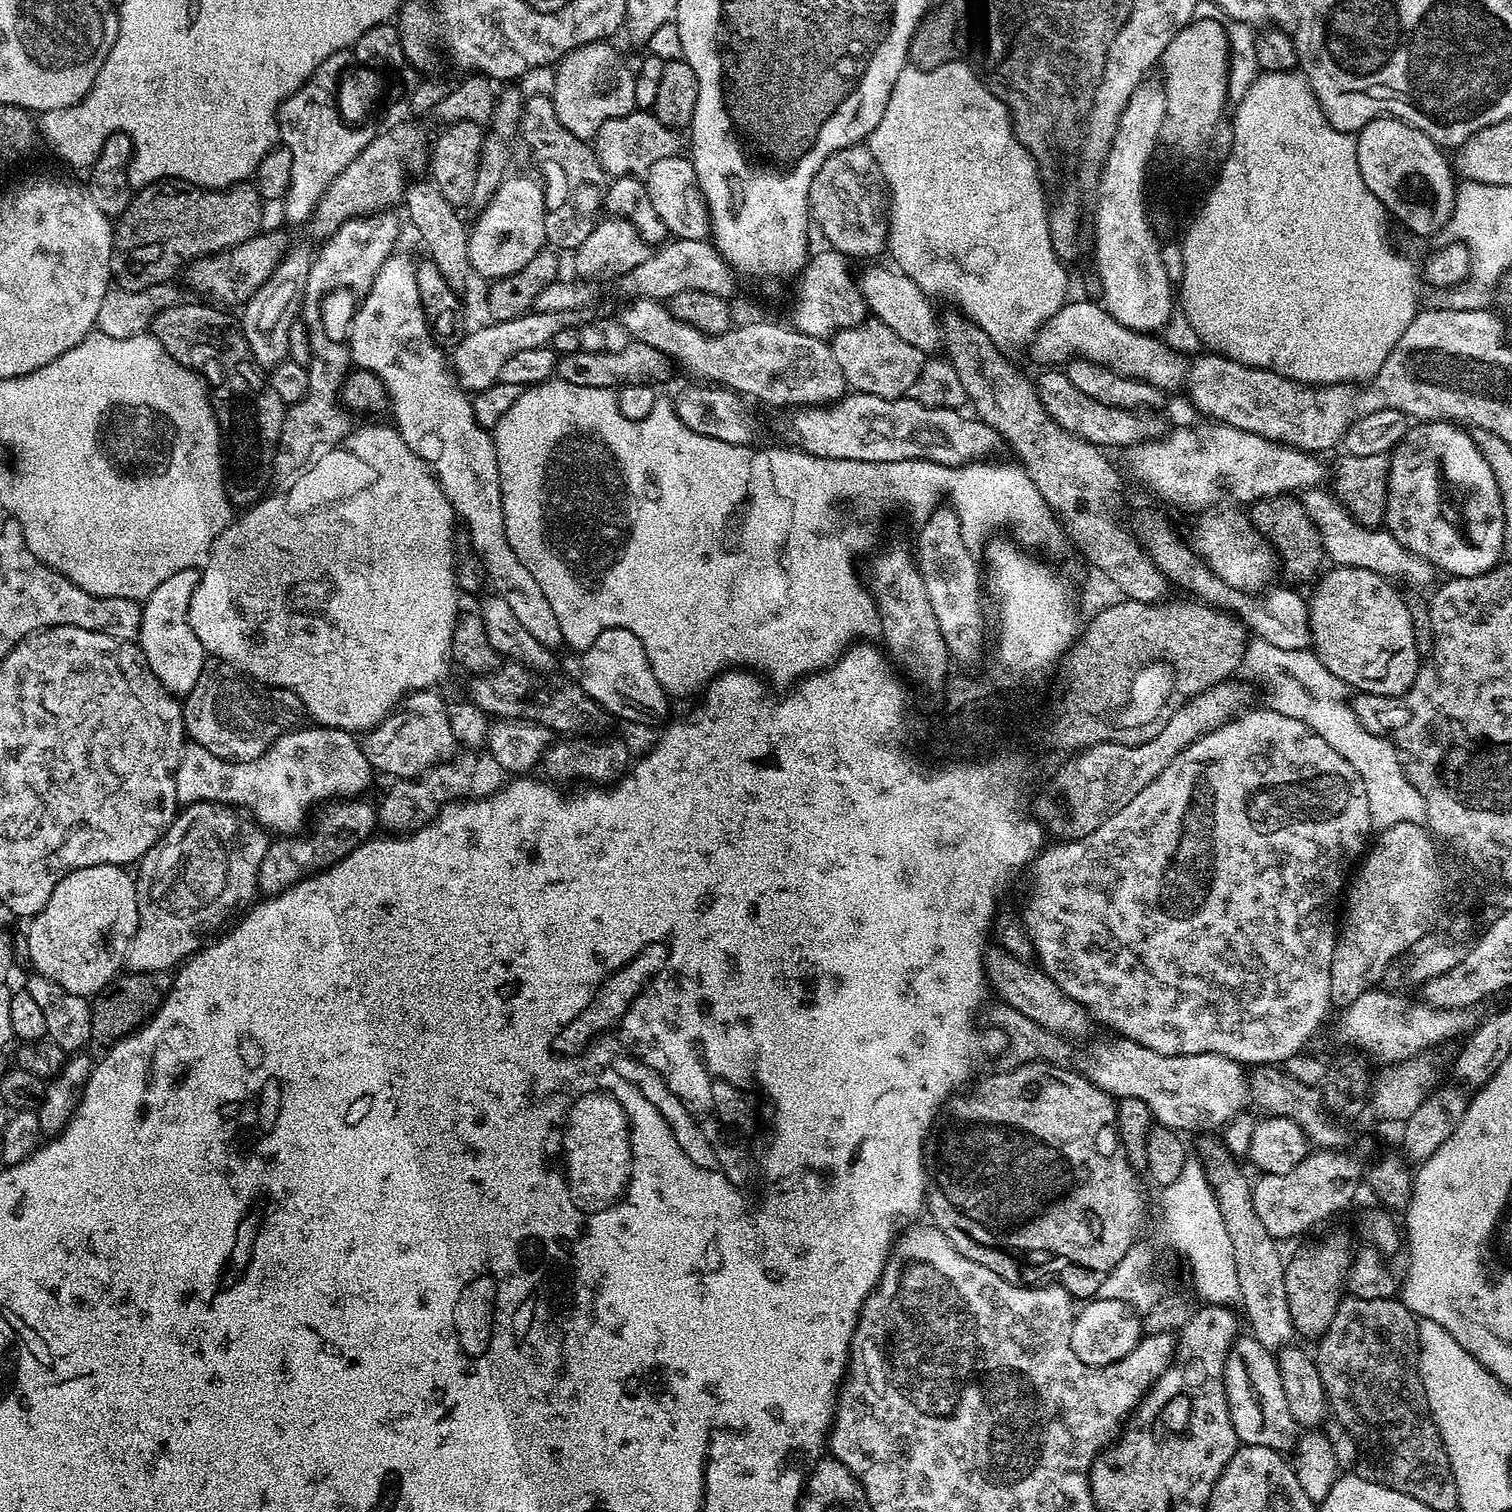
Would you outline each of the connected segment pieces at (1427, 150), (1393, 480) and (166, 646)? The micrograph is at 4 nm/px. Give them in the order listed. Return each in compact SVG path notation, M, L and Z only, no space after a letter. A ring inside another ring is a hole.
M1378 116L1356 136L1359 165L1364 170L1364 179L1384 200L1386 213L1396 215L1397 220L1405 224L1416 236L1432 236L1439 228L1447 225L1452 217L1452 207L1456 197L1457 177L1452 177L1452 168L1444 157L1445 149L1430 139L1422 130L1410 126L1406 122L1396 120L1393 116Z
M1433 420L1431 422L1420 422L1415 426L1409 427L1406 435L1400 439L1399 444L1392 449L1390 459L1388 461L1388 499L1384 510L1384 520L1386 521L1387 531L1392 533L1393 538L1402 546L1406 546L1406 550L1410 550L1415 556L1420 556L1423 560L1427 560L1433 569L1440 568L1449 577L1454 576L1477 576L1483 572L1497 567L1501 563L1502 553L1504 551L1504 511L1502 510L1502 498L1498 494L1498 486L1494 482L1494 470L1490 470L1490 462L1486 462L1486 458L1482 458L1482 454L1478 450L1478 446L1473 442L1471 435L1463 427L1457 426L1452 422L1443 420ZM1460 500L1460 544L1444 544L1444 539L1448 536L1448 519L1456 512L1456 503Z
M187 568L172 574L162 582L143 603L142 626L140 627L140 650L151 668L151 672L162 682L162 686L175 696L186 696L198 682L208 655L202 642L189 624L189 604L200 581L201 571Z

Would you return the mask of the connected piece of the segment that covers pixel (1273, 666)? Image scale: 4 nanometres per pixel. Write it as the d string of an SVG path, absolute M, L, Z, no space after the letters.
M1252 638L1244 650L1243 667L1249 668L1253 678L1264 687L1264 700L1268 703L1265 705L1271 711L1286 714L1286 718L1298 718L1298 722L1310 726L1326 746L1338 750L1338 754L1358 770L1366 786L1366 802L1370 802L1373 829L1398 826L1398 822L1425 823L1426 798L1422 798L1406 778L1396 747L1387 736L1374 734L1358 722L1346 696L1344 700L1345 684L1322 666L1315 652L1308 648L1284 650L1282 646L1272 646L1266 640Z

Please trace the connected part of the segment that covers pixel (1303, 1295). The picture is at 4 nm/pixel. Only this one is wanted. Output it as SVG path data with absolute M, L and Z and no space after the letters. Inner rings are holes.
M1332 1232L1313 1248L1302 1249L1293 1260L1289 1259L1285 1263L1286 1306L1290 1306L1292 1327L1299 1335L1301 1332L1304 1336L1319 1338L1328 1329L1345 1291L1353 1255L1351 1238L1344 1232Z

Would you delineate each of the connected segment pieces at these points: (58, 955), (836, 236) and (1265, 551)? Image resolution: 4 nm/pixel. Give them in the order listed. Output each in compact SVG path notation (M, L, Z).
M99 864L79 868L66 873L56 883L44 909L31 917L28 960L40 971L37 973L43 979L52 981L68 994L91 998L102 991L121 971L122 961L128 955L128 947L136 933L137 925L139 922L136 882L133 873L127 867Z
M856 146L844 148L841 152L836 152L830 158L826 158L826 162L822 162L820 171L813 178L808 191L808 207L815 227L817 224L821 234L829 240L827 243L844 256L855 258L855 256L874 255L876 247L879 244L881 247L882 233L886 228L886 196L874 175L872 157L868 155L867 151Z
M1208 510L1196 524L1197 536L1190 540L1195 551L1211 568L1216 576L1235 588L1245 590L1260 590L1273 583L1272 575L1278 567L1278 556L1271 544L1259 534L1249 531L1249 536L1240 533L1240 520L1228 512Z

